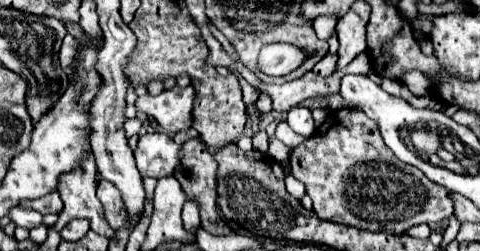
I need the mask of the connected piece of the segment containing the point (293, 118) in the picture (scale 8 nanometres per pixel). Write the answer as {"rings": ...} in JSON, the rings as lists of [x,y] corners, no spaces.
{"rings":[[[296,106],[288,112],[288,118],[286,118],[288,126],[302,134],[302,136],[312,136],[314,134],[314,120],[312,120],[312,112],[304,106]]]}

